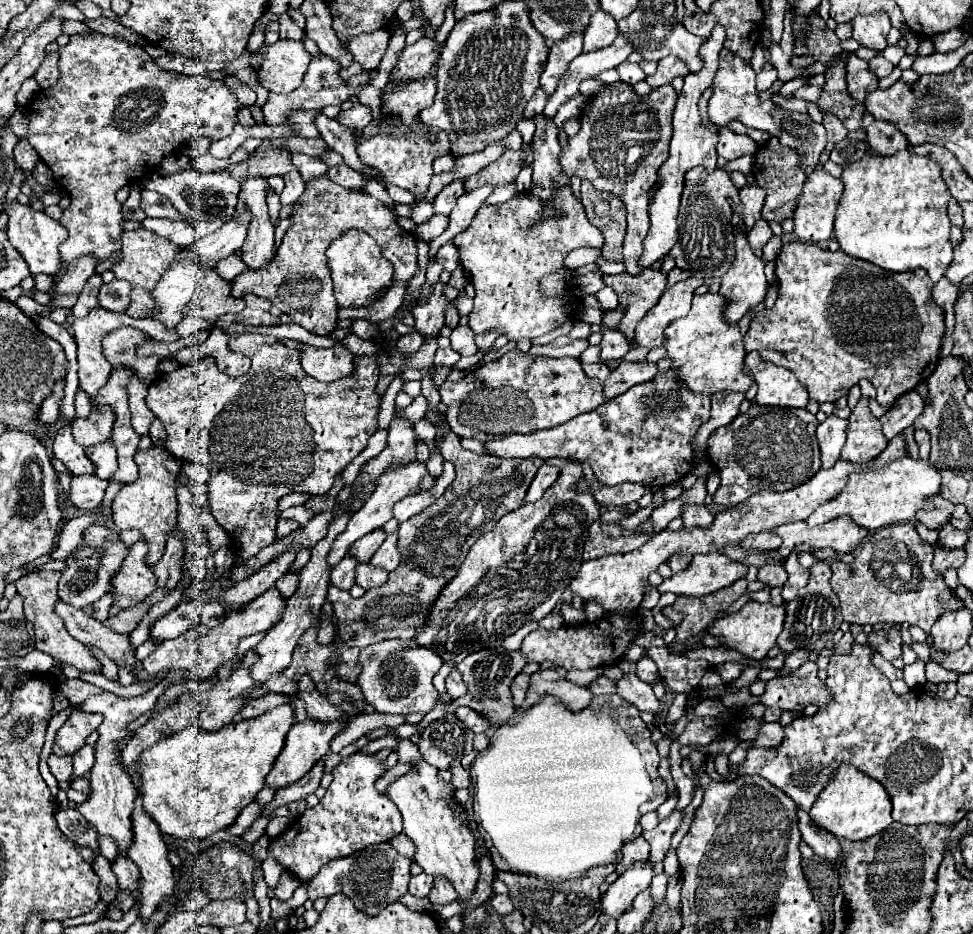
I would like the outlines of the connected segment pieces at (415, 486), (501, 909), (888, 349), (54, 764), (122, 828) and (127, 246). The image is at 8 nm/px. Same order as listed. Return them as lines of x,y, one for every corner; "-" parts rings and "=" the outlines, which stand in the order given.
412,460
412,462
408,462
408,464
392,464
392,468
390,468
388,472
384,472
384,474
376,480
376,488
374,488
374,492
364,500
362,508
352,514
352,518
348,520
346,530
334,540
334,548
332,548
330,556
328,556
328,560
330,560
328,564
330,564
330,566
336,566
338,560
342,560
342,558
348,554
348,548
350,548
350,544
352,544
354,540
358,540
358,538
366,536
368,532
372,532
372,530
380,528
382,524
386,524
386,522
392,518
392,504
394,504
396,500
406,498
406,496
416,494
416,492
430,490
434,484
436,484
436,478
428,472
428,468
426,468
424,462
=
496,894
496,896
492,896
492,898
488,900
488,908
496,910
498,914
508,914
508,912
514,910
514,908
512,908
512,902
510,902
510,898
508,898
506,894
=
786,242
776,258
776,278
780,282
778,288
778,300
774,304
774,308
770,310
762,310
752,318
752,324
744,336
744,344
746,344
746,352
758,352
762,356
762,360
768,360
776,366
784,366
788,370
792,370
796,374
796,378
800,380
802,386
806,386
810,400
816,400
818,404
822,402
836,402
838,398
846,396
850,392
850,388
854,384
858,384
862,378
870,380
874,384
874,388
878,390
878,404
892,408
892,404
908,390
914,390
918,384
926,382
928,376
934,372
938,358
940,358
940,346
942,346
942,336
944,336
944,312
936,306
936,302
932,300
932,286
934,282
926,276
926,272
886,272
882,268
876,268
874,264
868,264
860,258
852,258
846,256
842,250
838,252
830,252
824,250
816,244
810,242
=
50,754
48,766
50,766
50,772
54,774
54,778
60,782
60,788
68,790
70,788
70,776
72,776
72,756
70,754
64,754
64,756
=
165,678
140,698
120,698
108,690
102,690
102,694
92,694
84,704
80,704
80,708
86,712
100,712
104,716
104,722
98,726
100,738
96,742
96,762
94,762
94,768
90,770
92,796
82,806
78,806
78,812
82,812
82,816
88,822
92,822
100,834
112,836
120,846
120,854
126,854
128,846
132,844
130,814
134,810
136,788
134,788
130,776
124,774
124,768
118,762
118,752
122,748
122,740
132,736
132,732
128,730
128,724
134,722
136,718
140,718
142,714
150,712
155,706
156,700
164,693
169,684
168,678
=
144,226
132,232
124,232
124,252
120,262
116,262
112,266
112,272
116,274
116,278
124,278
126,282
130,282
132,292
130,292
130,304
126,308
126,314
132,318
151,318
154,314
154,298
148,298
148,290
154,288
154,284
162,277
164,268
168,268
168,264
172,264
172,260
176,260
178,254
178,246
174,246
172,242
168,242
166,238
160,238
158,234
146,230

